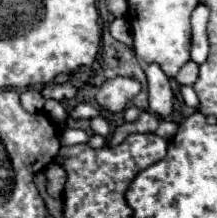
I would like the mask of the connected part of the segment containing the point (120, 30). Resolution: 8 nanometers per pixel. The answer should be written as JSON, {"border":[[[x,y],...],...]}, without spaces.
{"border":[[[117,18],[117,20],[111,22],[111,34],[113,34],[115,40],[125,42],[125,44],[129,44],[129,46],[133,48],[133,42],[131,42],[131,30],[129,30],[129,26],[127,26],[127,22],[125,22],[123,18]]]}

